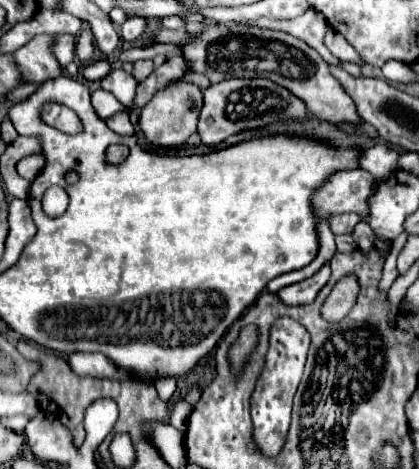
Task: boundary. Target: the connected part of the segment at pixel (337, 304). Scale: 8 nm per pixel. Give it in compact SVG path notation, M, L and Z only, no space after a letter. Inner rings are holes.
M355 277L341 279L333 287L333 291L327 297L325 305L321 307L323 317L329 319L329 321L339 321L341 317L345 317L345 313L349 313L349 309L353 307L353 301L357 297L357 291L359 291L359 285L357 285Z

